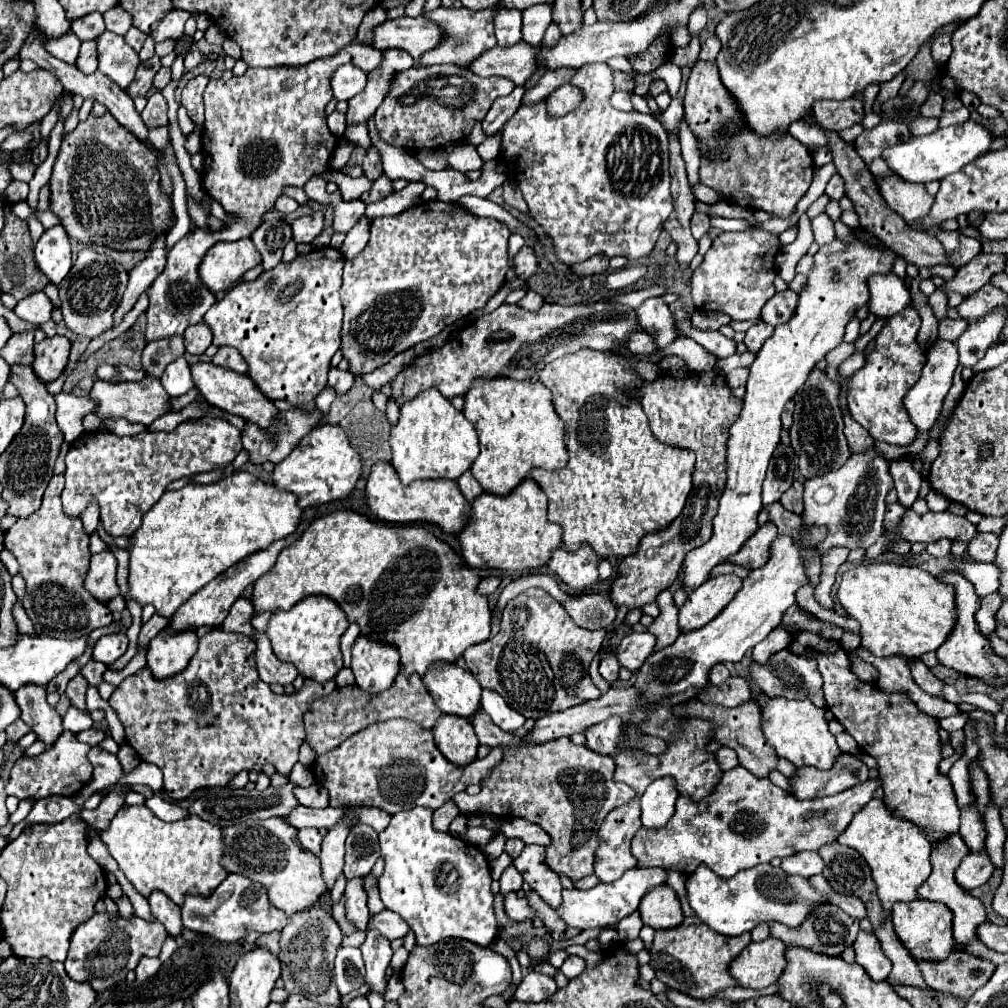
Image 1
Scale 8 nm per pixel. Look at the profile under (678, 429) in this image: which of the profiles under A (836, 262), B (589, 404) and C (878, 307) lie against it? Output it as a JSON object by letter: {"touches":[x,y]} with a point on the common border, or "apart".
{"A":{"touches":[722,490]},"B":{"touches":[669,446]},"C":"apart"}

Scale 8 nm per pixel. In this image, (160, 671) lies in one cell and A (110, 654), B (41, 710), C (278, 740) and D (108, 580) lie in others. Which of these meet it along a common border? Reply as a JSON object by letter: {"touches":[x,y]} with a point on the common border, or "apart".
{"A":"apart","B":"apart","C":{"touches":[175,673]},"D":"apart"}

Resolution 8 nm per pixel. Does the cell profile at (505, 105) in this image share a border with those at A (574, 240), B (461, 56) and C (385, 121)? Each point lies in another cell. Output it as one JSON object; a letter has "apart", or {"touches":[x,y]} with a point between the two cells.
{"A":{"touches":[509,119]},"B":"apart","C":{"touches":[494,100]}}

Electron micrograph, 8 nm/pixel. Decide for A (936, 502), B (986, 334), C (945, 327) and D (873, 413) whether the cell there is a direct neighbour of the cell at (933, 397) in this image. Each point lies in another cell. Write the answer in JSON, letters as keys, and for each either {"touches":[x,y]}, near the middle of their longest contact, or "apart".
{"A":"apart","B":{"touches":[958,353]},"C":{"touches":[946,340]},"D":{"touches":[908,390]}}

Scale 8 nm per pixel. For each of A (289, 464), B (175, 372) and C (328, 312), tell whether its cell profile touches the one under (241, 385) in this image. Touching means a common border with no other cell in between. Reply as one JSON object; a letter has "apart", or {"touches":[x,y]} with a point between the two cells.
{"A":"apart","B":{"touches":[191,375]},"C":{"touches":[258,388]}}

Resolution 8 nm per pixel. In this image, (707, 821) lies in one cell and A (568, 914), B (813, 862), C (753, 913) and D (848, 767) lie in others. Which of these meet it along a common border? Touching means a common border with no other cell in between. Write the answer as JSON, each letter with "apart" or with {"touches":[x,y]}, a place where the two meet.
{"A":{"touches":[652,866]},"B":{"touches":[798,852]},"C":{"touches":[726,877]},"D":{"touches":[828,795]}}

